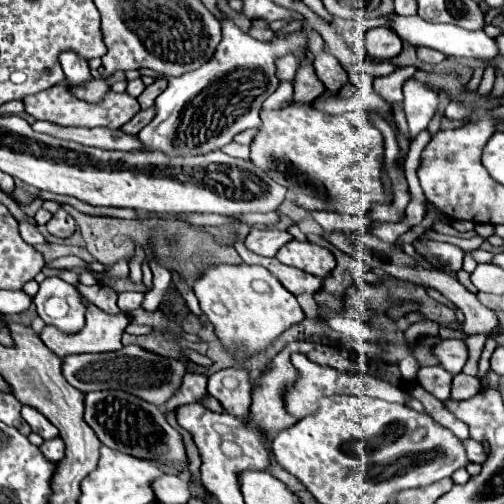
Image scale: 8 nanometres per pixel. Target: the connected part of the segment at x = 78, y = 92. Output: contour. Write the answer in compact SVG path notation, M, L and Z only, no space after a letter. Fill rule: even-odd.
M94 80L94 82L88 82L86 86L82 88L76 88L72 90L72 94L88 104L98 104L104 100L104 96L110 92L110 86L104 82L104 80Z

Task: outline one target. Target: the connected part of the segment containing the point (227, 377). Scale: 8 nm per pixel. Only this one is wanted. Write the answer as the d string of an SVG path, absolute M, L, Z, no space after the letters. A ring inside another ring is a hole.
M224 368L208 378L208 392L220 400L222 408L234 416L246 416L252 402L250 376L244 368ZM246 400L246 406L240 406Z

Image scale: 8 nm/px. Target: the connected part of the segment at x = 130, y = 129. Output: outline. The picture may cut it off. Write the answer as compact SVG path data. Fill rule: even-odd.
M148 108L148 110L140 110L130 122L126 122L124 126L122 126L122 130L124 132L128 132L130 136L136 136L150 120L154 118L154 108Z

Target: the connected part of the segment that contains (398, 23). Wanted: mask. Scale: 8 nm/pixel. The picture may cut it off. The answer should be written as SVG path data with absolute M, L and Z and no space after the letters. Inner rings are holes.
M396 12L386 14L386 20L390 22L388 28L392 28L392 32L396 32L404 42L410 42L412 46L426 46L432 50L438 50L446 56L466 56L466 58L482 58L482 60L492 60L494 56L498 56L498 46L496 42L486 36L484 30L464 30L460 26L452 26L452 24L432 24L422 20L418 14L414 16L400 16Z

